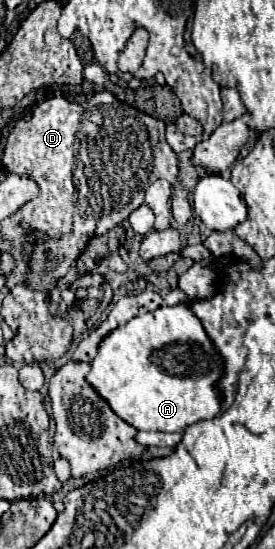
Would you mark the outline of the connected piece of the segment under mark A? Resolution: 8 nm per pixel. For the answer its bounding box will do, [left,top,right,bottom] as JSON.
[88,303,224,431]

